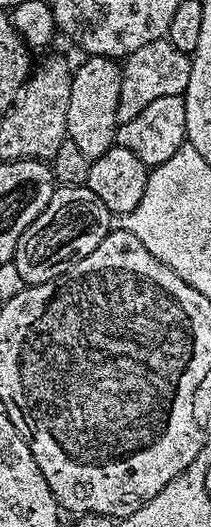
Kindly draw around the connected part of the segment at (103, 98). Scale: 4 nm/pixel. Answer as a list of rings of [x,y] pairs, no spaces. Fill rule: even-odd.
[[[110,58],[106,64],[96,64],[96,72],[92,72],[92,64],[85,59],[75,69],[72,78],[72,93],[70,94],[70,110],[66,110],[67,139],[74,142],[85,161],[96,160],[106,150],[116,144],[118,127],[118,98],[122,90],[121,65]],[[92,76],[96,76],[96,100],[92,100]]]

